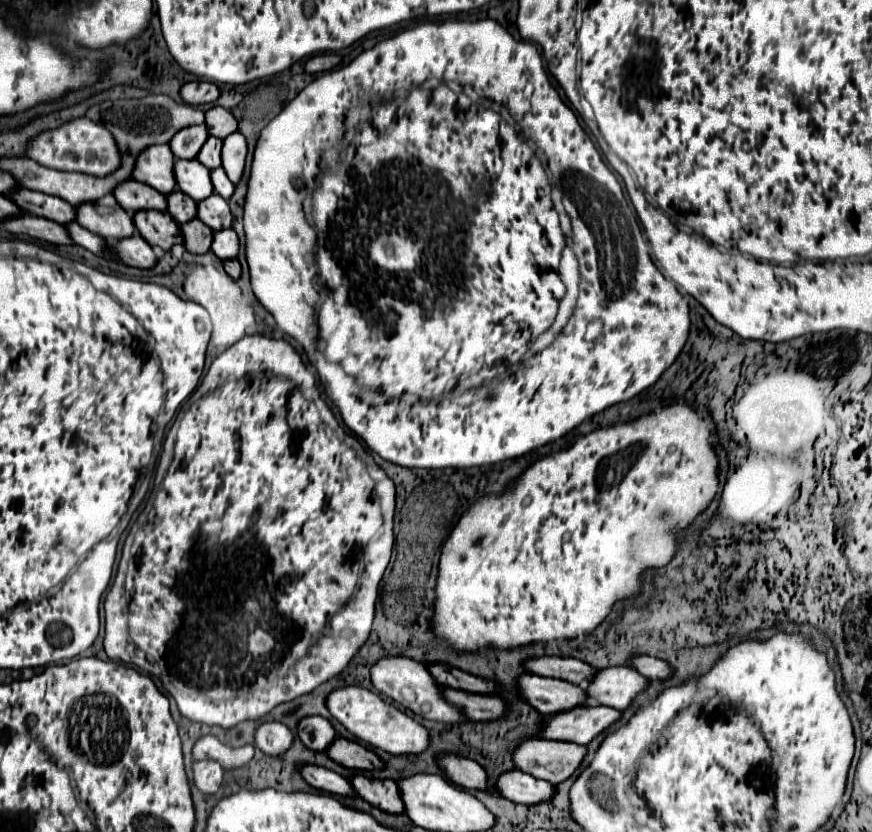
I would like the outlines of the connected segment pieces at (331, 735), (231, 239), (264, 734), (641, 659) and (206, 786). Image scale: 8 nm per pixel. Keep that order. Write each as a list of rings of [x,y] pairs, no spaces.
[[[306,716],[298,722],[298,736],[306,748],[322,752],[336,738],[336,730],[322,716]]]
[[[232,228],[228,230],[218,230],[214,232],[214,242],[212,242],[212,252],[220,258],[220,260],[228,260],[228,258],[236,258],[238,254],[238,236]]]
[[[262,722],[254,732],[254,744],[266,754],[282,754],[292,744],[292,732],[282,722]]]
[[[632,656],[630,666],[644,674],[648,680],[664,680],[672,672],[664,660],[658,660],[654,656]]]
[[[208,758],[208,760],[194,760],[192,762],[192,774],[194,774],[194,784],[198,790],[206,794],[214,794],[218,786],[222,784],[222,766],[220,762]]]

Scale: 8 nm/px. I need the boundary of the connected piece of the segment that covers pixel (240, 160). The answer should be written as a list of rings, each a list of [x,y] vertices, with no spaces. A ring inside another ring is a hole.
[[[240,132],[230,134],[224,138],[224,146],[222,146],[222,168],[226,170],[228,178],[238,184],[242,170],[244,170],[244,162],[246,162],[246,140]]]

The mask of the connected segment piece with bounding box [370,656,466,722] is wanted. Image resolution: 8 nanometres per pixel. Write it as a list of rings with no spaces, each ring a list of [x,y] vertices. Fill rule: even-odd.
[[[384,656],[380,658],[372,668],[370,668],[370,678],[372,678],[372,684],[376,686],[378,692],[390,696],[394,702],[410,708],[412,712],[416,712],[418,716],[424,716],[428,720],[438,720],[438,722],[460,722],[460,720],[466,720],[458,708],[450,706],[438,692],[438,684],[436,680],[428,674],[426,666],[416,662],[416,660],[410,660],[406,656]],[[406,690],[412,690],[414,694],[414,702],[406,700],[404,698],[404,692]]]

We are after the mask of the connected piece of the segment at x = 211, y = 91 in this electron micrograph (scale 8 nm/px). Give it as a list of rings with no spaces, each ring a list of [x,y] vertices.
[[[186,82],[182,88],[180,88],[180,96],[186,104],[192,104],[192,106],[198,106],[198,104],[206,104],[206,102],[216,102],[220,90],[214,82]]]

